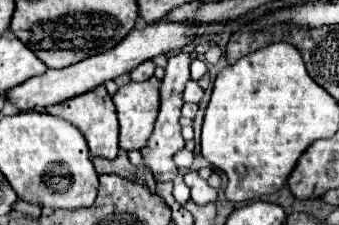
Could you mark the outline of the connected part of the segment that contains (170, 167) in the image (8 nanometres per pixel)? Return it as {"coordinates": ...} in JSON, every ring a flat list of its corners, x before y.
{"coordinates":[[177,53,169,59,169,65,165,69,165,79,161,81,161,89,159,89,159,95,161,95,161,109,159,109,159,117,157,117,157,123,155,123,155,129,153,129,153,135,147,143,147,147,141,151,143,155,143,167,147,167,155,181,173,181,177,177,177,165,173,163,173,155,183,149,185,145,185,139,181,137,181,125,179,125,179,119,181,119,181,107,183,107,183,89,185,89,185,83,189,81,189,65,191,65,191,59,187,53]]}

